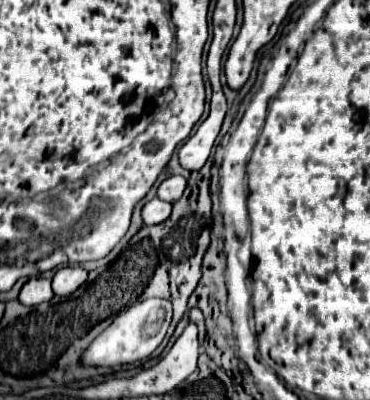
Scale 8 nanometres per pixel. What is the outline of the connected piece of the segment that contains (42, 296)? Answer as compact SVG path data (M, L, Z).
M30 278L22 286L18 300L22 304L26 304L26 306L36 306L36 304L48 302L52 296L54 296L54 292L50 288L50 280L46 280L46 278Z

